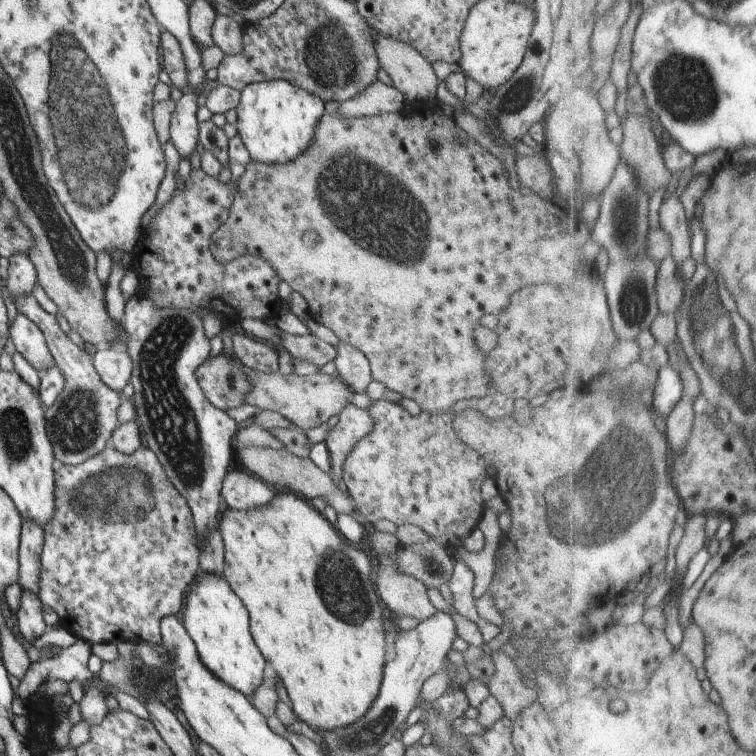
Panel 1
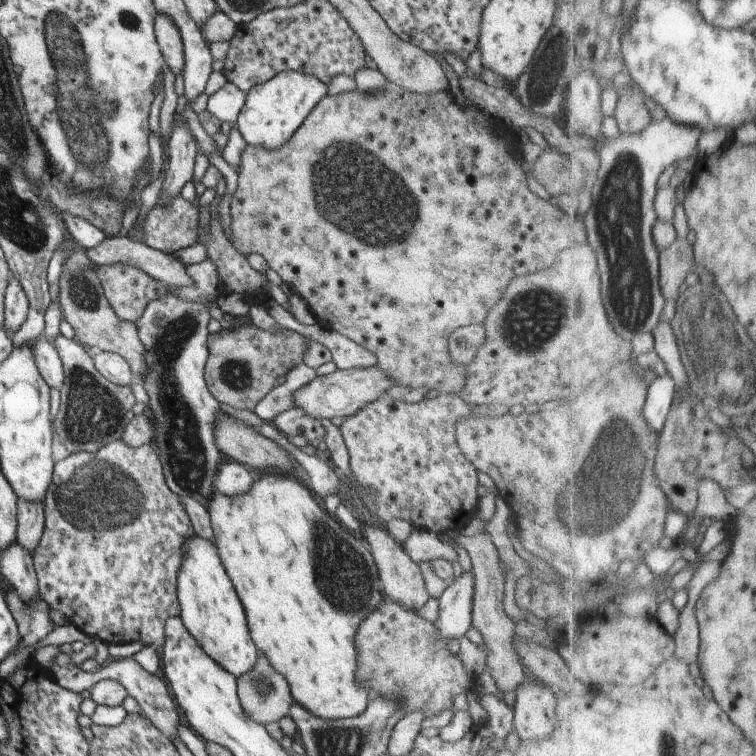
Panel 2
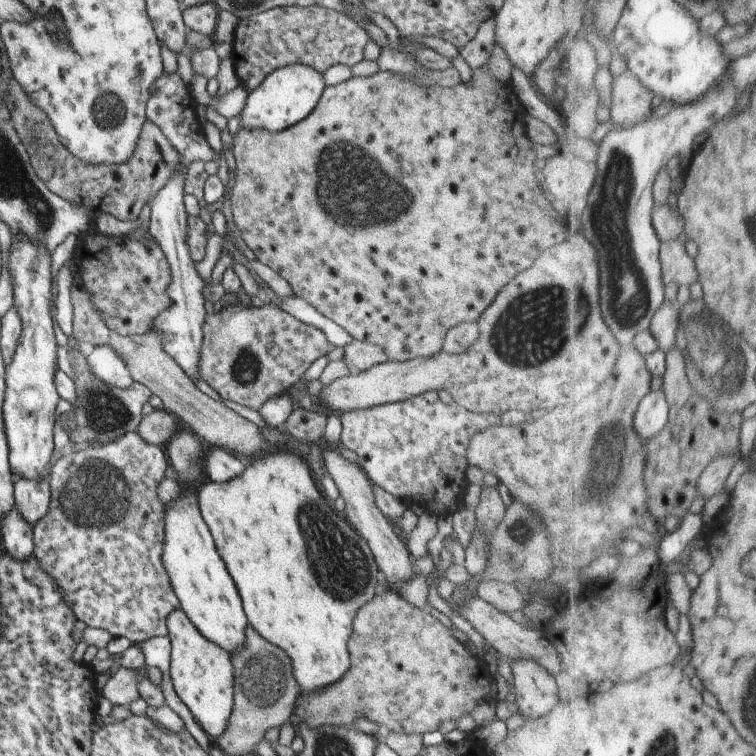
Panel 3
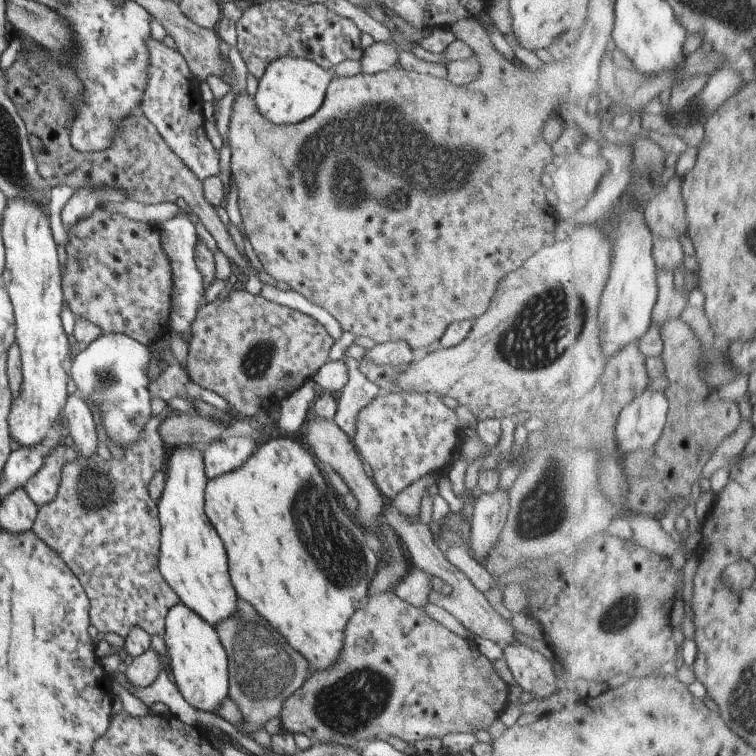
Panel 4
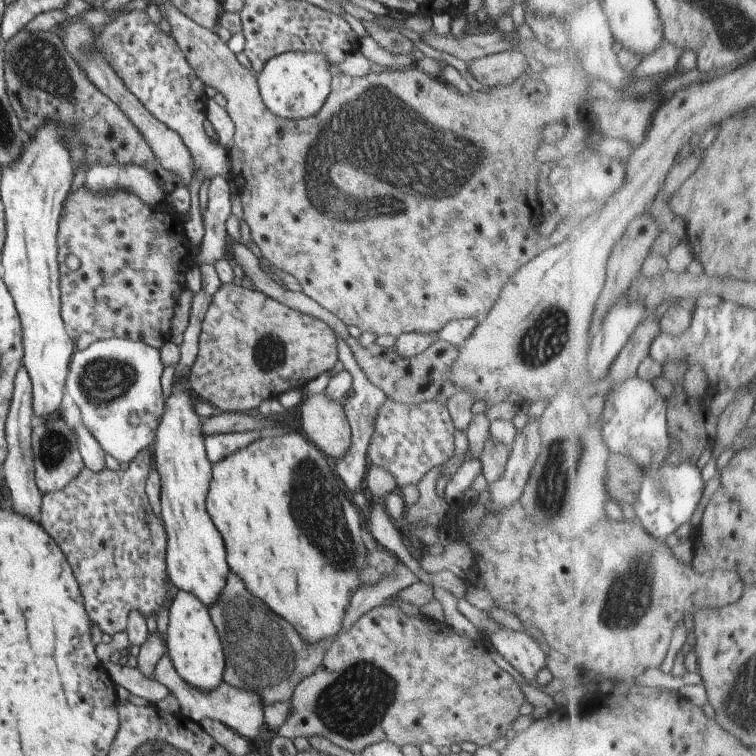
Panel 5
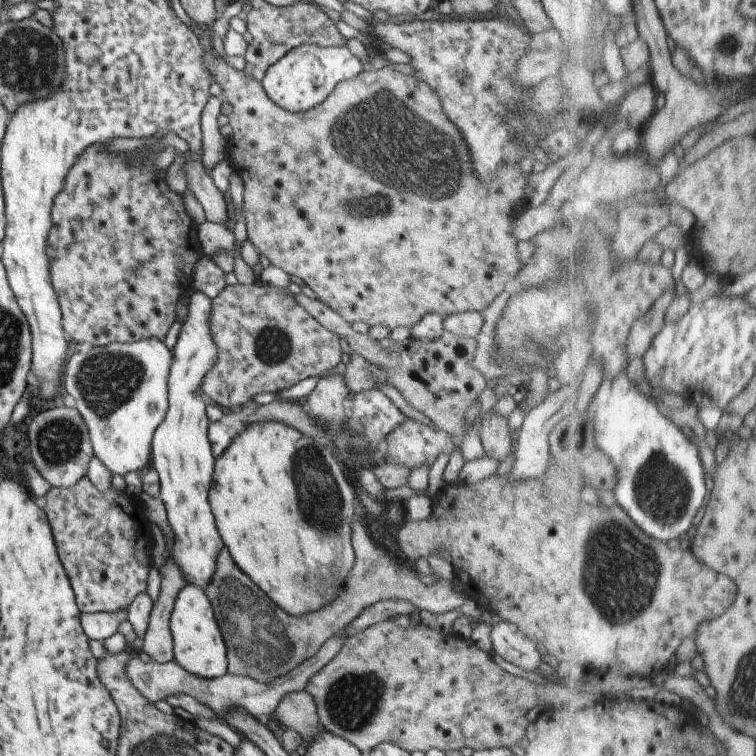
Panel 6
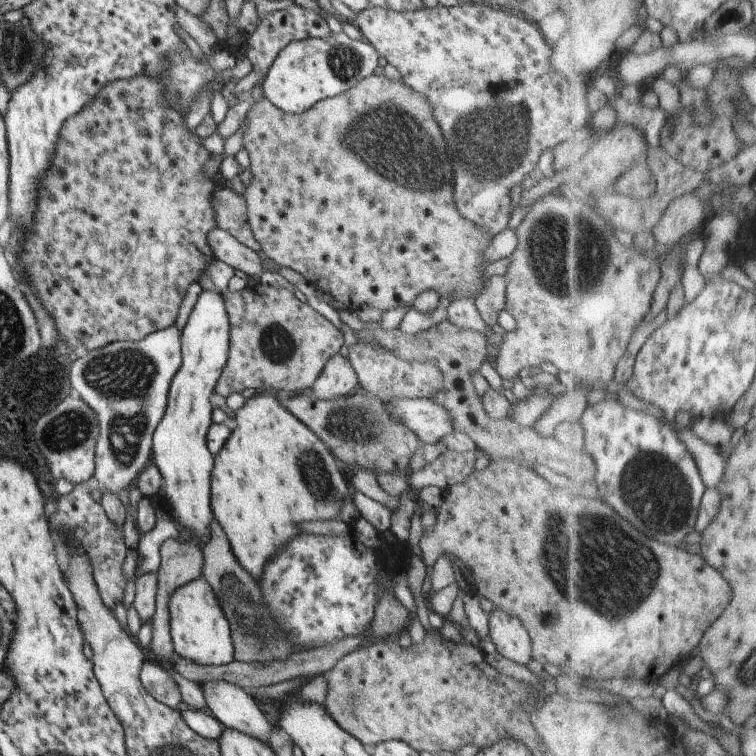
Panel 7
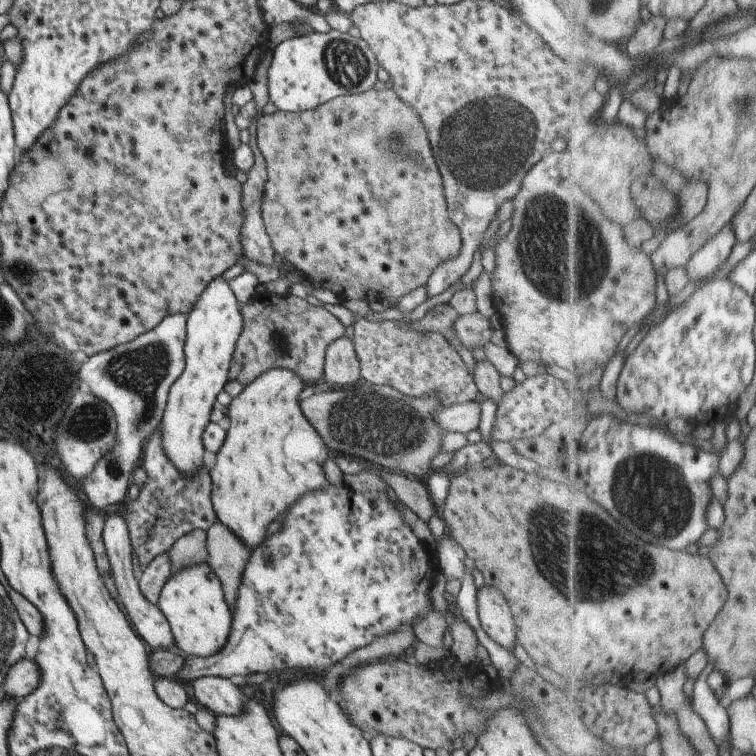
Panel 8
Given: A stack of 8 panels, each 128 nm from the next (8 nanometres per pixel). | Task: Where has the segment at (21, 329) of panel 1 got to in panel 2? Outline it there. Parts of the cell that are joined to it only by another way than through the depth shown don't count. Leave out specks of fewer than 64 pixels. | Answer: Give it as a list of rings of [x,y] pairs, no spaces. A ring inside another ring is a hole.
[[[42,336],[33,340],[30,349],[34,354],[36,367],[41,378],[48,384],[49,388],[59,391],[64,381],[64,374],[57,351]]]

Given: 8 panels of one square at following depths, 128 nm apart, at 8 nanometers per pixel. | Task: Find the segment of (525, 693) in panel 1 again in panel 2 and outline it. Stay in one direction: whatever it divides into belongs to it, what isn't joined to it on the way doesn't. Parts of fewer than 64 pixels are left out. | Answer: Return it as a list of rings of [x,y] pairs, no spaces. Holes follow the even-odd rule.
[[[480,531],[479,534],[467,537],[459,535],[455,546],[463,546],[468,552],[471,572],[474,574],[474,595],[472,598],[472,615],[470,624],[475,627],[485,641],[486,648],[486,668],[489,676],[493,678],[497,690],[502,693],[515,690],[517,685],[525,680],[526,672],[520,665],[518,656],[512,647],[512,635],[514,634],[514,624],[503,611],[503,578],[501,566],[499,565],[499,555],[491,543],[489,533]]]

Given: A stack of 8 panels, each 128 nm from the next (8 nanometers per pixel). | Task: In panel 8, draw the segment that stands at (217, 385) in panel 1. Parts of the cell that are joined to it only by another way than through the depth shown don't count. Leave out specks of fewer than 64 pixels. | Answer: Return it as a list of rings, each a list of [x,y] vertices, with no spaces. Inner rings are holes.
[[[286,292],[255,293],[249,302],[240,306],[239,314],[242,328],[231,356],[227,380],[237,381],[242,386],[273,368],[291,370],[303,384],[314,382],[322,375],[325,348],[344,336],[341,322],[323,306],[311,306]]]

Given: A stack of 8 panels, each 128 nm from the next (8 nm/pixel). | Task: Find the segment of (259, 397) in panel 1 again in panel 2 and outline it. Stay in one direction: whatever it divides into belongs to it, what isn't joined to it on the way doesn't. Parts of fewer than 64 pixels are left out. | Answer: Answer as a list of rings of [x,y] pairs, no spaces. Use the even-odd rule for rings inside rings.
[[[376,365],[354,369],[337,369],[331,374],[316,376],[311,382],[292,392],[293,407],[299,407],[304,415],[319,420],[325,418],[345,418],[355,414],[365,405],[371,404],[379,397],[387,396],[385,392],[394,386],[392,381]]]

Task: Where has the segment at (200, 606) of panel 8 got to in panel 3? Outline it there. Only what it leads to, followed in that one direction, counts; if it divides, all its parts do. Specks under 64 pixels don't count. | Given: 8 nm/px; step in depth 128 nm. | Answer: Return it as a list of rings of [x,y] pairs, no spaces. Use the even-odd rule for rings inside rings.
[[[180,608],[166,616],[165,626],[166,637],[170,640],[168,673],[173,692],[212,742],[225,730],[231,712],[234,672],[230,656],[217,644],[200,635]]]

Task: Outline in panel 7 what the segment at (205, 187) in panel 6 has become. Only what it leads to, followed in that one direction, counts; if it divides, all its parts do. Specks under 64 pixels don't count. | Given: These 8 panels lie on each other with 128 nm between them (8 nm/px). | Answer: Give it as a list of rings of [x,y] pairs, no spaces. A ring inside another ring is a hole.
[[[213,186],[211,192],[211,204],[213,204],[213,216],[215,224],[220,230],[231,234],[237,242],[249,248],[252,252],[261,251],[257,240],[251,236],[249,224],[247,224],[245,200],[243,195],[235,194],[228,189]]]

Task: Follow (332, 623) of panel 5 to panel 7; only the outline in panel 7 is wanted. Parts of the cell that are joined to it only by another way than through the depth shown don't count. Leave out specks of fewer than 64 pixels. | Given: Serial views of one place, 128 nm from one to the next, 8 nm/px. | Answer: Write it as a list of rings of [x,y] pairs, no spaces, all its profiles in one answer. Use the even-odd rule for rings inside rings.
[[[262,390],[261,392],[257,392],[255,396],[247,398],[247,400],[243,402],[243,406],[235,412],[235,424],[237,424],[237,426],[231,430],[229,438],[225,440],[227,444],[223,444],[221,450],[214,456],[215,460],[213,460],[212,465],[213,472],[211,472],[210,475],[210,508],[214,520],[217,520],[219,526],[223,528],[223,532],[225,532],[229,544],[231,544],[231,550],[233,550],[237,562],[239,562],[253,578],[259,578],[261,568],[263,568],[263,564],[267,562],[269,554],[273,554],[279,546],[283,546],[285,542],[289,542],[291,536],[295,536],[295,532],[297,532],[297,530],[295,530],[295,524],[297,524],[297,522],[303,522],[303,520],[331,520],[331,518],[337,516],[341,500],[345,502],[345,500],[351,500],[351,498],[348,496],[348,488],[345,484],[347,482],[343,480],[339,470],[335,468],[335,460],[333,460],[333,456],[329,454],[329,450],[325,450],[325,446],[321,444],[321,440],[319,440],[315,434],[311,434],[307,428],[303,428],[301,422],[281,406],[276,390]]]

